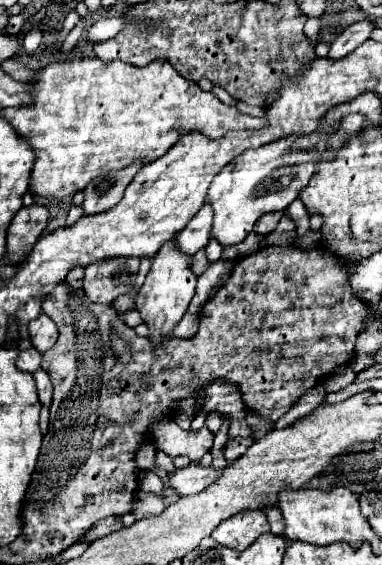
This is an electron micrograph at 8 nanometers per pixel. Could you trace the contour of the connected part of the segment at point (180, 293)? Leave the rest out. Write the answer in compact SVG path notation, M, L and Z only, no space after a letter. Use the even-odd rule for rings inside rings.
M172 238L156 254L152 268L150 268L150 272L140 288L138 300L136 300L136 310L140 312L142 320L150 328L152 344L156 344L164 338L170 338L170 330L184 316L184 312L194 296L194 286L196 286L196 274L192 272L192 256L182 254L182 250L176 248L176 238Z

